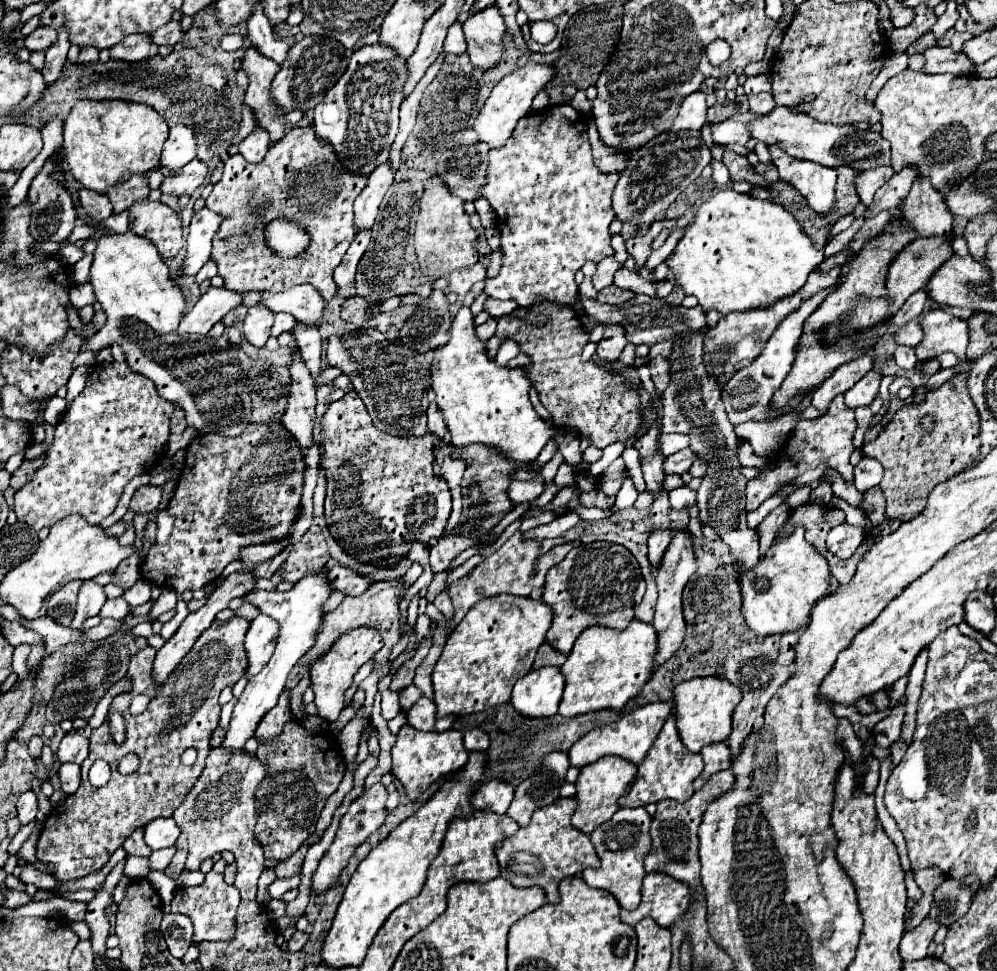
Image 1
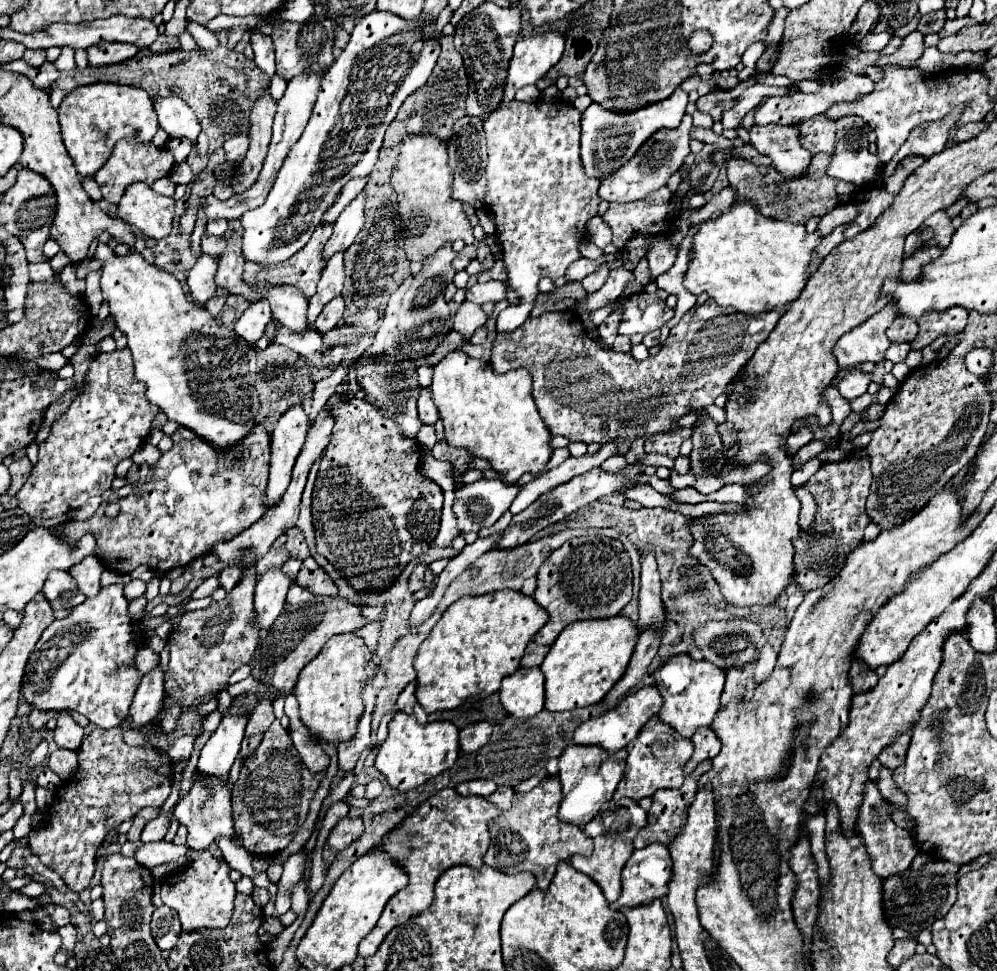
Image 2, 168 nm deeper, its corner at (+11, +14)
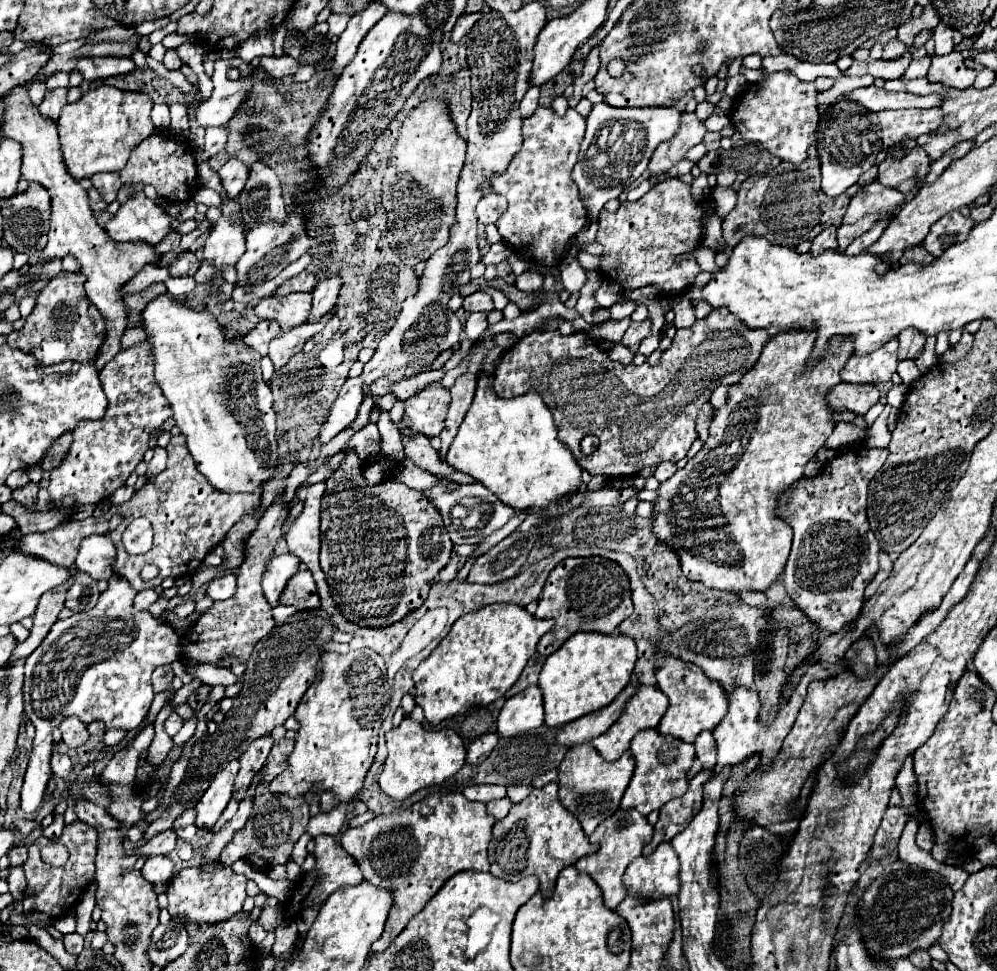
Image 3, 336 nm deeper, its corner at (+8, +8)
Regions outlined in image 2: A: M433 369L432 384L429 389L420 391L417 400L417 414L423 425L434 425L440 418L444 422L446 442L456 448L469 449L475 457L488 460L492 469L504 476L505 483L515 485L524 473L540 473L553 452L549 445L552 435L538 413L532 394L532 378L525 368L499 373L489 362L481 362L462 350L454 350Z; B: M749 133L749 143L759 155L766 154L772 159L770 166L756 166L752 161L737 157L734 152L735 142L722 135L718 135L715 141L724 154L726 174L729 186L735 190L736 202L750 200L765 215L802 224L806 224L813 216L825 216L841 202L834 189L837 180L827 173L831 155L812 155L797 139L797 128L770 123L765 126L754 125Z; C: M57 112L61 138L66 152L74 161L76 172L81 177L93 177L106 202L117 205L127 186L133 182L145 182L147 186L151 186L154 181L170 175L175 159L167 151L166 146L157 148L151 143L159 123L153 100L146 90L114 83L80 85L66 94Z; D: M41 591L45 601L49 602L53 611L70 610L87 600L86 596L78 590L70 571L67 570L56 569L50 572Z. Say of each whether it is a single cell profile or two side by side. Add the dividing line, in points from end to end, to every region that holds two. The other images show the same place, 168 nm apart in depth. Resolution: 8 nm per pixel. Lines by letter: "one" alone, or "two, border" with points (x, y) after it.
A: two, border (429, 388), (430, 397), (434, 402), (439, 417)
B: two, border (813, 155), (807, 173), (799, 178), (788, 178), (770, 165)
C: two, border (150, 142), (133, 138), (120, 140), (93, 177)
D: one

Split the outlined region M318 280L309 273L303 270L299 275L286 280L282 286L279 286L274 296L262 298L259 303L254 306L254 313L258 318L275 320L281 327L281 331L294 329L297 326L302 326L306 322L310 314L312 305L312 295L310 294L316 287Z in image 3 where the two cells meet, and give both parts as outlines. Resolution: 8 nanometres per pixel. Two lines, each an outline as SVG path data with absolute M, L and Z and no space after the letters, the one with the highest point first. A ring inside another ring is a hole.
M306 269L299 275L290 278L290 280L286 280L282 286L279 286L275 296L287 296L287 294L298 292L311 293L316 287L316 283L318 283L318 280Z
M298 292L287 296L263 297L253 310L258 318L275 320L281 331L287 331L306 322L311 305L312 295Z

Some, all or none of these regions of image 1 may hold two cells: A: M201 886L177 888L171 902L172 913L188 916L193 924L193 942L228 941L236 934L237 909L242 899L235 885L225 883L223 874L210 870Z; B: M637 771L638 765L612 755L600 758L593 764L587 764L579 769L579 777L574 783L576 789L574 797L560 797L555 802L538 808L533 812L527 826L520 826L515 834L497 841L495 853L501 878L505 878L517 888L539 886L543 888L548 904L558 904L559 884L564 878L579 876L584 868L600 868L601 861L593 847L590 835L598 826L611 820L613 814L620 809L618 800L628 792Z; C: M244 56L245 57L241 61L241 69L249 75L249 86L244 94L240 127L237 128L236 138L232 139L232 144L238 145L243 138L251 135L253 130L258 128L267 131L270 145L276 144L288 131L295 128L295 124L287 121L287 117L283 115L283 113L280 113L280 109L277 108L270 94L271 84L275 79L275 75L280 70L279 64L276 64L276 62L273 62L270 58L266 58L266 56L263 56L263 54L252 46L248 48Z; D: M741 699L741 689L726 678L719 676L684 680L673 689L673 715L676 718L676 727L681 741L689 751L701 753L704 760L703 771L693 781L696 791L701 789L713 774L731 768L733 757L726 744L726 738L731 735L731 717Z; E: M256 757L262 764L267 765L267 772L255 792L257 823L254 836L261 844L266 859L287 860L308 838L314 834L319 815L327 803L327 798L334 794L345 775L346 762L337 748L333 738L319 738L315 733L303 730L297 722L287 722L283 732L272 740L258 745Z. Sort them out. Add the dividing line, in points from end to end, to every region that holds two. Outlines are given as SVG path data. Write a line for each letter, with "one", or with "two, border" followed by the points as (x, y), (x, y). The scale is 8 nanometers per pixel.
A: one
B: two, border (574, 797), (576, 807), (570, 817), (570, 823), (589, 835)
C: two, border (244, 105), (256, 115), (258, 127)
D: two, border (725, 741), (720, 740), (707, 743), (700, 752)
E: one

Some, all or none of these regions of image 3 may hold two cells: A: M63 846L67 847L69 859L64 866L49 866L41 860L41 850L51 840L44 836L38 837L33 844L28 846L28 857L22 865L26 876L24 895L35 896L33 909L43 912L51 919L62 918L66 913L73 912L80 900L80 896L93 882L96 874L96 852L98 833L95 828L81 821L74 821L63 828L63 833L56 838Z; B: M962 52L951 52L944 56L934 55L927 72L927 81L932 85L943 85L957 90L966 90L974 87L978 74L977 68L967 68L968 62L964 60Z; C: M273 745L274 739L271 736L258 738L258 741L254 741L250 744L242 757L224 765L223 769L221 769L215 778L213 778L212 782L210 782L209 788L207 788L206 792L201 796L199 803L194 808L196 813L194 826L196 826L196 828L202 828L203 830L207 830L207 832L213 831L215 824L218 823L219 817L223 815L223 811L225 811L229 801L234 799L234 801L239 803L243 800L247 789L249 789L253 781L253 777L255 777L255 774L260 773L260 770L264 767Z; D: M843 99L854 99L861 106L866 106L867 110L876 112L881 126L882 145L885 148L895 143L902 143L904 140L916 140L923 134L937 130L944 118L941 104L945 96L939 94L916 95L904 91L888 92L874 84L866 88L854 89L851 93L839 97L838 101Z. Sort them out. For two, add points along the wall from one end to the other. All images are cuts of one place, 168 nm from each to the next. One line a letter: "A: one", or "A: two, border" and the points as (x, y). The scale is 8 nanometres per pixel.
A: one
B: one
C: two, border (238, 760), (238, 769), (231, 790), (232, 798)
D: two, border (940, 107), (882, 109), (876, 113)

